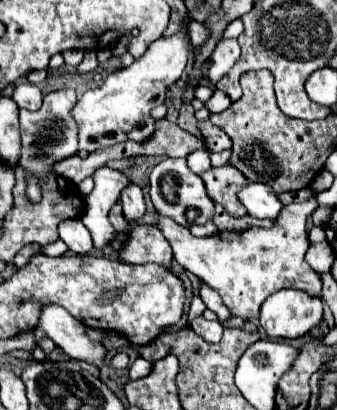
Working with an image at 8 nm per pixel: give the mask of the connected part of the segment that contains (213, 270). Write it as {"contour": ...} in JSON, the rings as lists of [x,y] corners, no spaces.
{"contour":[[[315,198],[301,204],[289,204],[281,210],[273,228],[247,228],[241,232],[225,230],[205,238],[193,236],[187,226],[177,224],[173,218],[161,216],[157,210],[155,218],[157,228],[163,232],[163,236],[173,248],[175,260],[185,270],[213,286],[221,294],[223,304],[229,308],[231,316],[239,316],[243,320],[253,322],[259,318],[259,308],[265,298],[281,288],[297,288],[311,296],[319,296],[319,274],[303,258],[309,248],[305,220],[315,208]]]}

